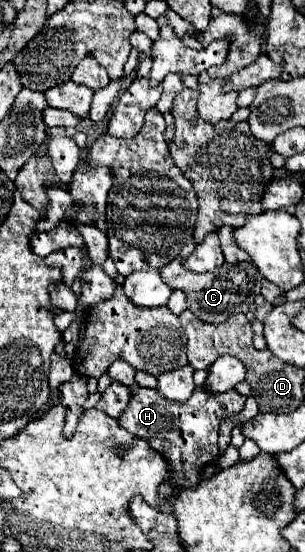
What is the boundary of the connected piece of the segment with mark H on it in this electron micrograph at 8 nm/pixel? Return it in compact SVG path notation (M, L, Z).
M197 387L191 399L183 403L171 403L169 399L163 399L163 395L159 395L159 391L155 389L133 389L131 403L119 417L119 425L135 437L149 441L149 445L163 457L167 457L167 461L173 465L173 479L159 491L161 503L165 503L165 499L179 487L195 487L195 483L199 483L199 471L207 465L207 461L213 461L211 457L219 451L217 439L221 419L241 413L245 399L247 397L237 393L235 389L223 395L211 395L205 387Z

